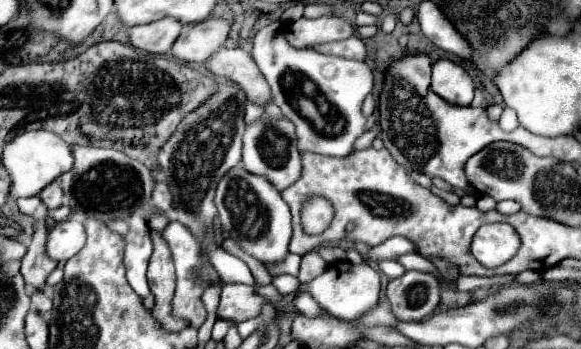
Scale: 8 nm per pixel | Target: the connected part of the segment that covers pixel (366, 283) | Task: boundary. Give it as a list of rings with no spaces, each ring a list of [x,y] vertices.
[[[346,260],[342,264],[332,264],[332,266],[326,268],[326,272],[322,272],[322,276],[314,278],[306,286],[300,286],[300,282],[290,274],[274,276],[272,284],[276,286],[276,290],[282,296],[294,294],[294,292],[300,292],[300,290],[312,294],[322,310],[326,310],[328,314],[332,314],[336,318],[342,318],[342,320],[358,320],[366,310],[370,310],[378,302],[378,296],[380,296],[380,274],[368,262],[350,264]]]

